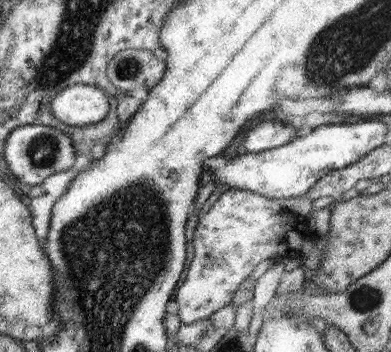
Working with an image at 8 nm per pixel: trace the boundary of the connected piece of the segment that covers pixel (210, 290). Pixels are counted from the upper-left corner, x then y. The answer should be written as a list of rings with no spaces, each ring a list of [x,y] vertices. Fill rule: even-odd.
[[[231,189],[224,192],[211,206],[205,217],[198,221],[193,235],[193,260],[185,273],[183,285],[177,289],[175,301],[179,304],[177,312],[181,323],[189,325],[207,319],[211,314],[232,303],[239,285],[253,273],[253,270],[265,259],[298,258],[301,260],[303,245],[313,240],[323,241],[325,253],[329,240],[318,238],[308,225],[309,216],[298,215],[283,209],[278,200],[251,193],[243,189]]]

